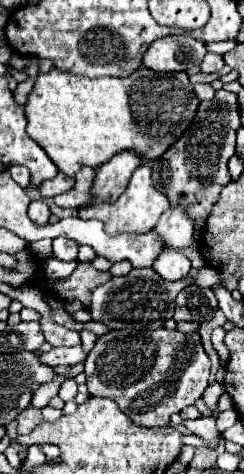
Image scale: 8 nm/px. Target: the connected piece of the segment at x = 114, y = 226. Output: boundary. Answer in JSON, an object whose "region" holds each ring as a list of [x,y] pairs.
{"region":[[[141,164],[139,170],[133,172],[125,192],[115,200],[115,202],[101,202],[101,204],[93,204],[93,206],[85,206],[79,210],[79,218],[89,220],[89,218],[97,218],[101,222],[105,222],[105,230],[109,234],[117,234],[117,232],[149,232],[159,216],[169,210],[171,204],[167,200],[167,196],[163,196],[163,192],[157,192],[151,180],[151,168],[147,164]]]}

